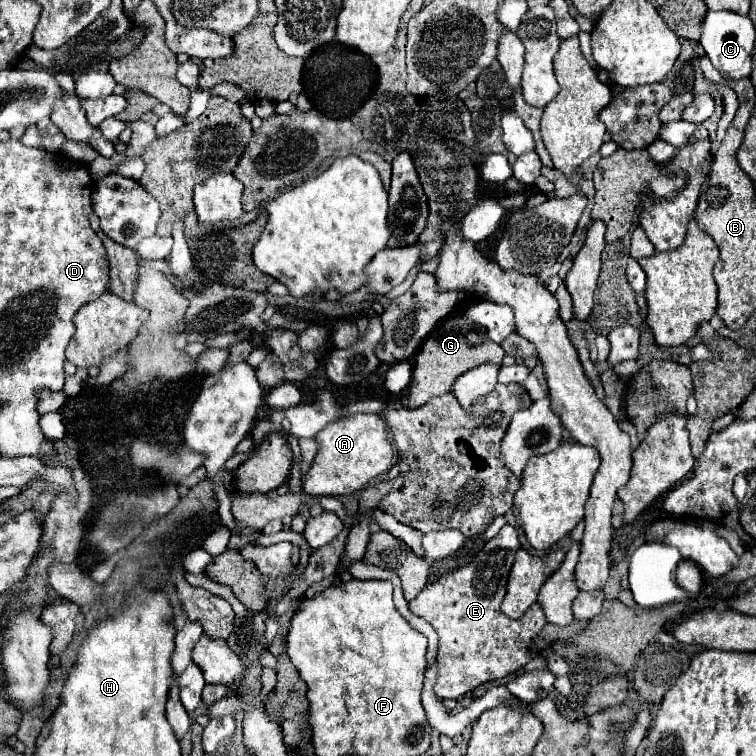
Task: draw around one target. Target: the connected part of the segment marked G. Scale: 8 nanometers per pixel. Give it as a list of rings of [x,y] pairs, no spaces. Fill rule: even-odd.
[[[452,313],[444,317],[442,321],[436,323],[436,327],[430,331],[426,341],[422,343],[414,369],[412,369],[412,381],[408,385],[408,395],[406,395],[406,407],[416,409],[428,403],[428,399],[444,395],[452,383],[468,369],[474,369],[482,363],[496,363],[500,365],[504,357],[504,349],[498,343],[492,343],[484,331],[484,327],[470,323],[462,319],[460,313]]]

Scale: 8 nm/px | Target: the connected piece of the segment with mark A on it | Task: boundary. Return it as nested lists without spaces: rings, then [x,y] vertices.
[[[356,413],[328,423],[328,427],[324,427],[324,431],[316,435],[318,453],[308,473],[304,475],[304,491],[312,497],[340,497],[360,491],[368,481],[372,481],[380,473],[386,473],[392,467],[394,451],[386,435],[388,431],[384,419],[374,413]]]

